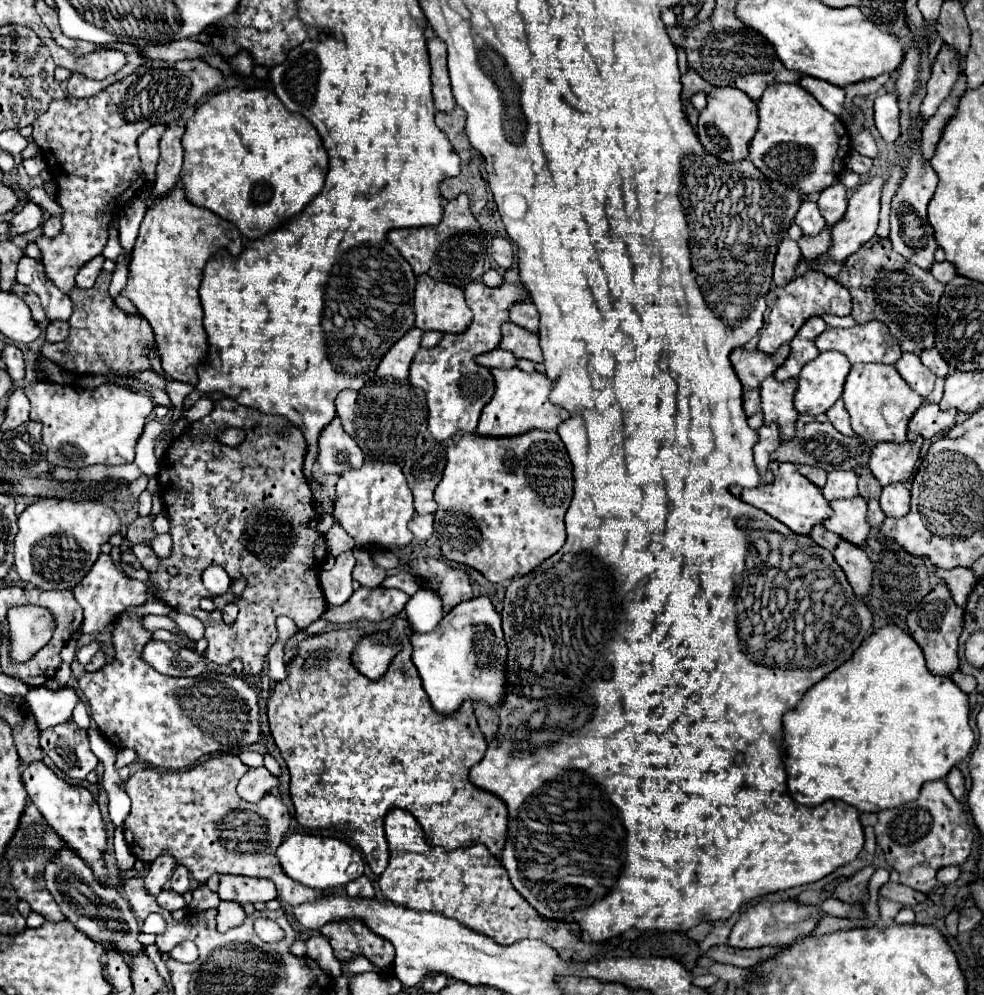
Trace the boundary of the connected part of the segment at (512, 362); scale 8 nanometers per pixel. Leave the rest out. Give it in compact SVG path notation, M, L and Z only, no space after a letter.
M495 348L489 354L477 356L477 358L479 358L479 364L483 364L487 368L511 368L511 366L517 366L517 358L511 352L503 350L503 348Z

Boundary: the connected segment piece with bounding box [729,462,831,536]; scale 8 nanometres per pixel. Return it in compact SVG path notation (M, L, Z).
M771 462L771 472L773 472L773 482L771 484L763 484L763 486L757 486L757 488L731 486L729 492L733 496L737 496L739 500L743 500L743 502L767 512L769 516L777 518L779 522L783 522L795 534L803 534L803 536L807 536L815 524L823 522L825 518L831 516L831 506L823 498L821 488L817 488L805 476L801 476L797 466L791 466L789 462Z

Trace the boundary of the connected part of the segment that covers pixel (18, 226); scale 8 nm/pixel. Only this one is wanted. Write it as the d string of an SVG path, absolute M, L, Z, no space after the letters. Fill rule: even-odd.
M27 202L11 220L9 220L9 238L17 238L25 232L35 230L41 224L43 216L41 216L41 208L33 202Z

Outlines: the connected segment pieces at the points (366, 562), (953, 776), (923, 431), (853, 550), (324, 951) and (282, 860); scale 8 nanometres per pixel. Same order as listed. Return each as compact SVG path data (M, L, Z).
M357 550L357 552L355 552L355 560L357 560L357 564L355 564L355 568L353 568L353 580L357 580L357 582L359 582L361 586L365 586L365 588L379 588L381 582L387 578L385 568L377 566L377 564L373 562L371 554L365 552L365 550Z
M951 768L951 772L947 774L945 782L947 782L951 794L953 794L957 800L961 800L963 794L965 794L965 780L963 780L963 774L961 774L957 768Z
M925 402L909 420L907 440L915 440L917 436L935 438L943 434L945 430L955 426L955 414L957 410L941 410L937 404Z
M843 540L835 548L833 558L845 572L853 592L857 596L865 596L871 590L871 560L867 558L867 554L861 548Z
M309 936L305 940L305 946L307 946L307 956L315 960L323 972L327 972L333 978L341 976L341 962L335 958L331 944L325 936Z
M291 834L277 848L277 858L283 872L289 878L315 890L331 890L331 888L345 886L351 880L345 872L347 866L351 864L351 854L353 848L337 838L319 838L311 834Z

